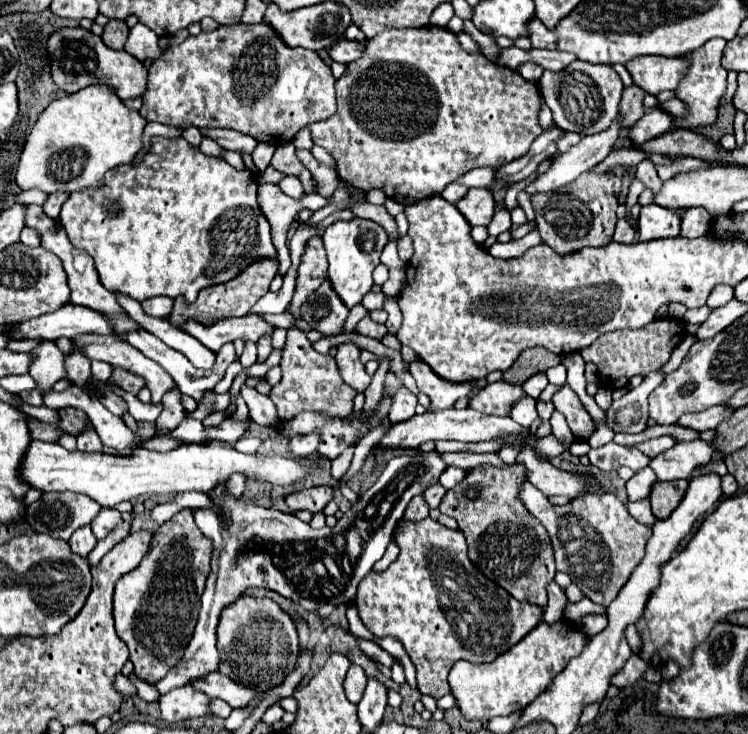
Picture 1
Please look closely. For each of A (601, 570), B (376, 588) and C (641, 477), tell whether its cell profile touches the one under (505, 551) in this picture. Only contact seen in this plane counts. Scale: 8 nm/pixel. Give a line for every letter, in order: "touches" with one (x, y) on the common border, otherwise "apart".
A: touches (540, 523)
B: touches (490, 578)
C: apart

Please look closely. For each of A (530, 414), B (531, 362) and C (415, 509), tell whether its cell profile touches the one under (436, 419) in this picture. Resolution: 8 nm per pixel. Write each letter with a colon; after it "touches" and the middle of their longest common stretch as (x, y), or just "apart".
A: touches (518, 423)
B: apart
C: apart

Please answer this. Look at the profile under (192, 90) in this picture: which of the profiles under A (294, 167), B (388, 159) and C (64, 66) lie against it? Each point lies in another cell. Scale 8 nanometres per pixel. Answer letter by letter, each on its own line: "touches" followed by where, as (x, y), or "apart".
A: touches (284, 142)
B: touches (336, 106)
C: touches (146, 80)

